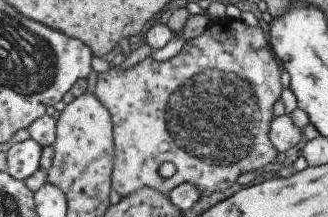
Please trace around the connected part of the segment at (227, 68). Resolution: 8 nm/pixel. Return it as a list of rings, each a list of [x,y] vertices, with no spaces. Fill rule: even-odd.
[[[228,17],[218,19],[209,24],[204,30],[204,34],[197,38],[188,40],[184,47],[176,56],[164,62],[158,62],[153,58],[147,57],[142,62],[138,62],[131,69],[121,71],[112,66],[101,65],[98,82],[94,96],[104,104],[104,107],[110,112],[113,128],[114,140],[114,170],[112,172],[112,189],[114,189],[122,198],[132,196],[132,192],[140,192],[142,188],[152,188],[162,194],[171,192],[176,186],[188,182],[194,184],[201,195],[211,195],[214,192],[224,192],[226,189],[236,183],[238,177],[242,174],[264,168],[267,164],[276,162],[280,152],[272,146],[272,140],[269,136],[270,124],[273,120],[274,104],[281,98],[283,87],[281,84],[280,66],[272,50],[268,47],[268,40],[259,26],[247,26],[242,21],[230,20]],[[165,162],[171,162],[176,168],[176,172],[170,177],[162,177],[159,173],[159,167]]]

